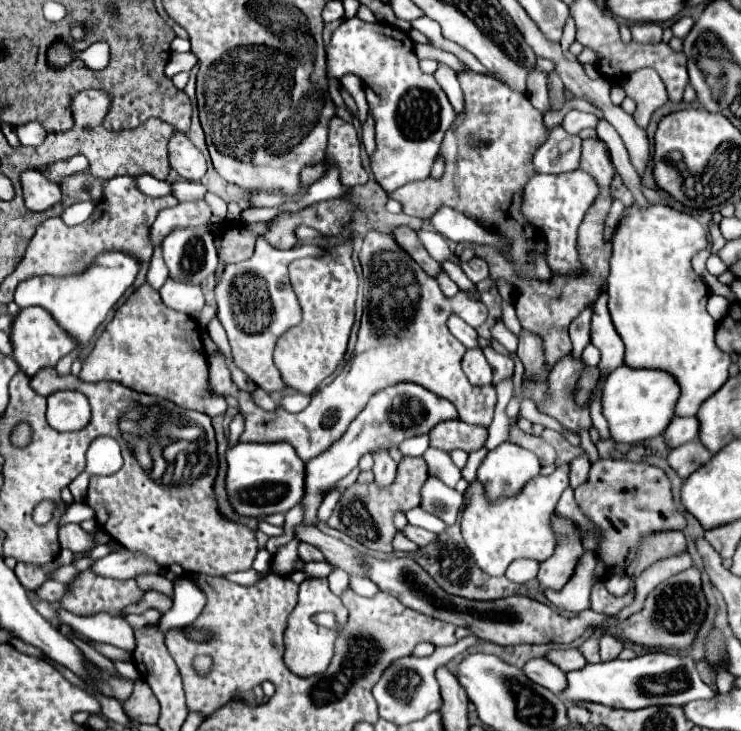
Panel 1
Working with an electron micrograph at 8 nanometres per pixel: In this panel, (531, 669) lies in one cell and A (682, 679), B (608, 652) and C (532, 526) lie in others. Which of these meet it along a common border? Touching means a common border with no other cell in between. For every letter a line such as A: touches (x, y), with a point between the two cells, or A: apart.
A: touches (566, 684)
B: apart
C: apart

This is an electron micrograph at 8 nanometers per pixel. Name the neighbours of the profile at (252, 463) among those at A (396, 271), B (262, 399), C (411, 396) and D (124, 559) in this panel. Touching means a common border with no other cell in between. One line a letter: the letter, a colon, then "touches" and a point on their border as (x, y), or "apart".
A: touches (277, 441)
B: apart
C: touches (303, 482)
D: apart

